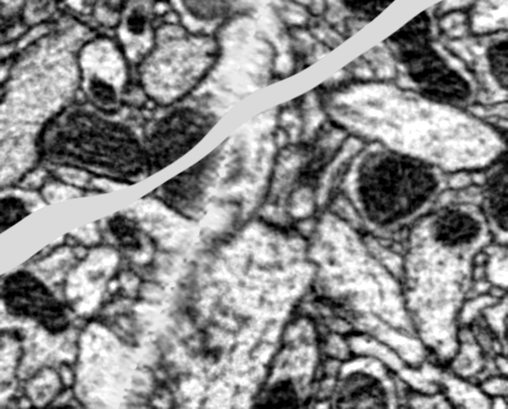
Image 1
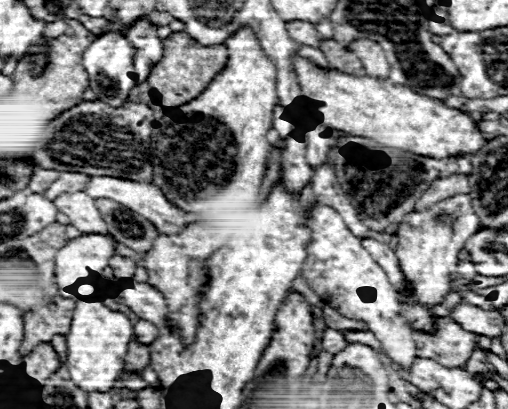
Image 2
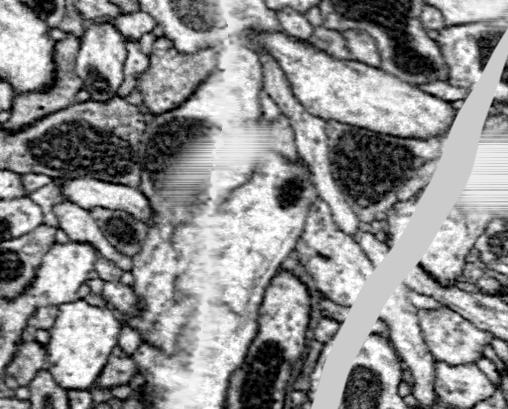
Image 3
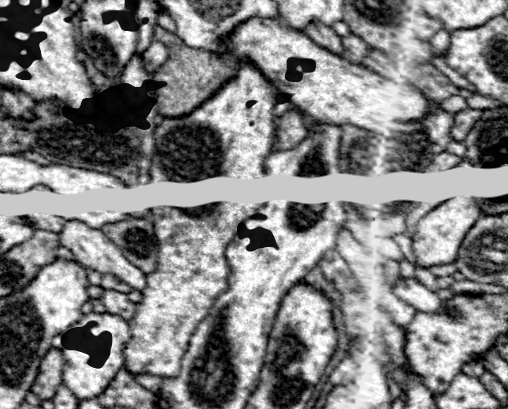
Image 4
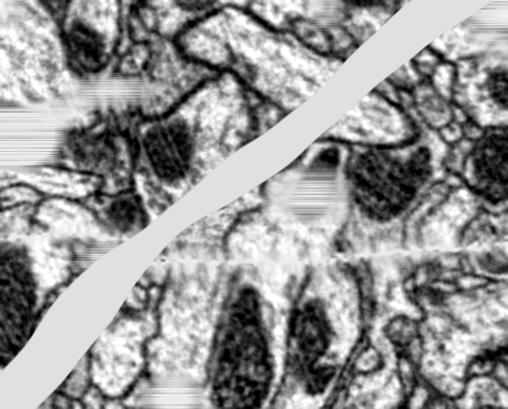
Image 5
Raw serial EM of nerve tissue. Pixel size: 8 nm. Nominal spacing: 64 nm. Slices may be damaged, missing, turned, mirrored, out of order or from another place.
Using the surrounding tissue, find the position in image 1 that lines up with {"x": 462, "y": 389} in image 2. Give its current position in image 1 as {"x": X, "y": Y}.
{"x": 475, "y": 401}

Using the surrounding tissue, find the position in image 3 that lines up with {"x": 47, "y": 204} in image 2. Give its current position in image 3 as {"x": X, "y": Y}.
{"x": 39, "y": 208}

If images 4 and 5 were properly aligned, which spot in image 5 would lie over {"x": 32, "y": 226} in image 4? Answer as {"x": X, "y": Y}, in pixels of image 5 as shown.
{"x": 14, "y": 200}

